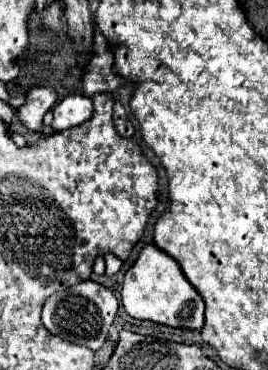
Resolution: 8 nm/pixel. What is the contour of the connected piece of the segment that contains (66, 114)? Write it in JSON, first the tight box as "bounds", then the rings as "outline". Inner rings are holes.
{"bounds":[51,94,93,132],"outline":[[[67,94],[53,108],[51,128],[55,132],[63,132],[63,130],[69,130],[73,126],[79,126],[79,124],[87,122],[91,116],[93,116],[91,98],[87,98],[83,94]]]}

